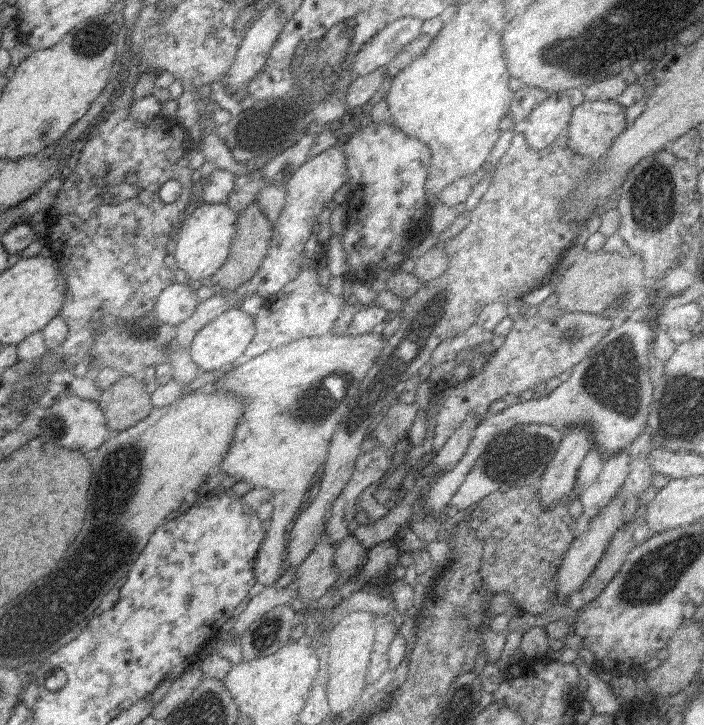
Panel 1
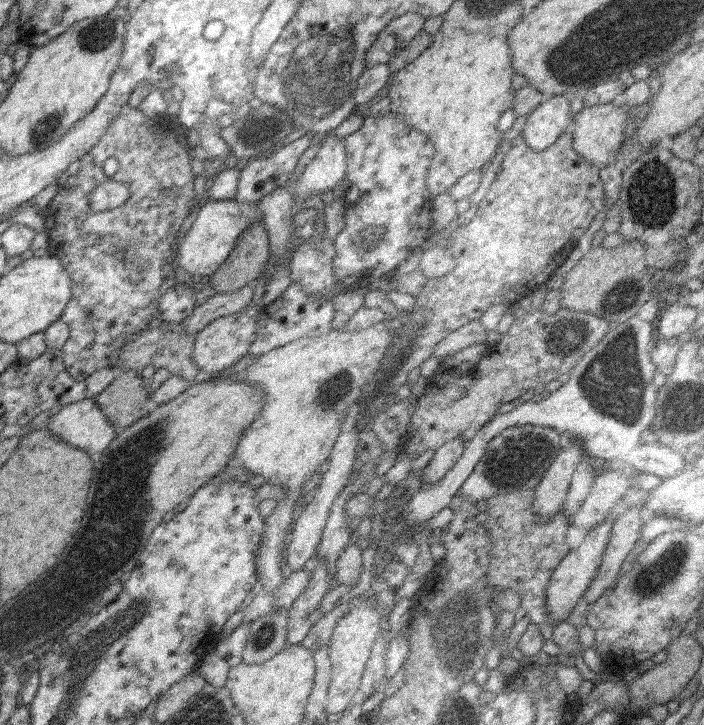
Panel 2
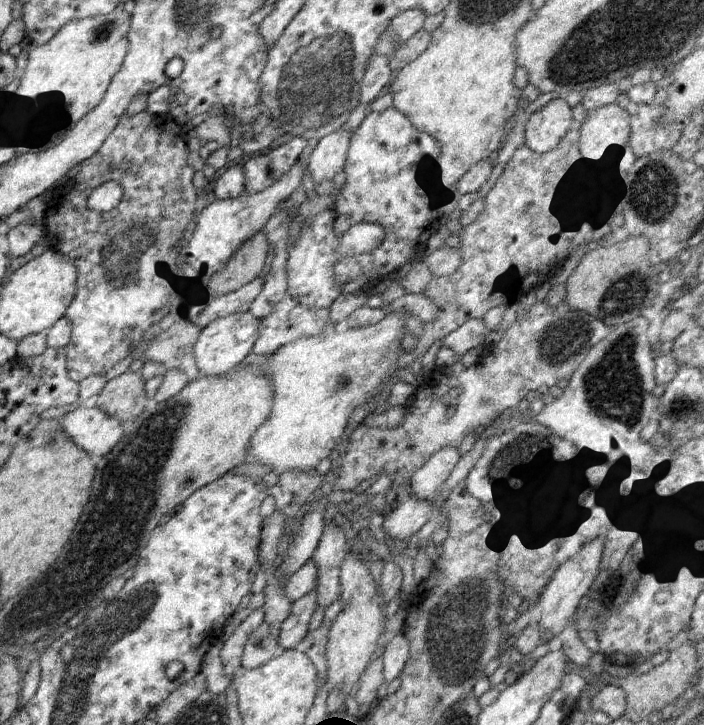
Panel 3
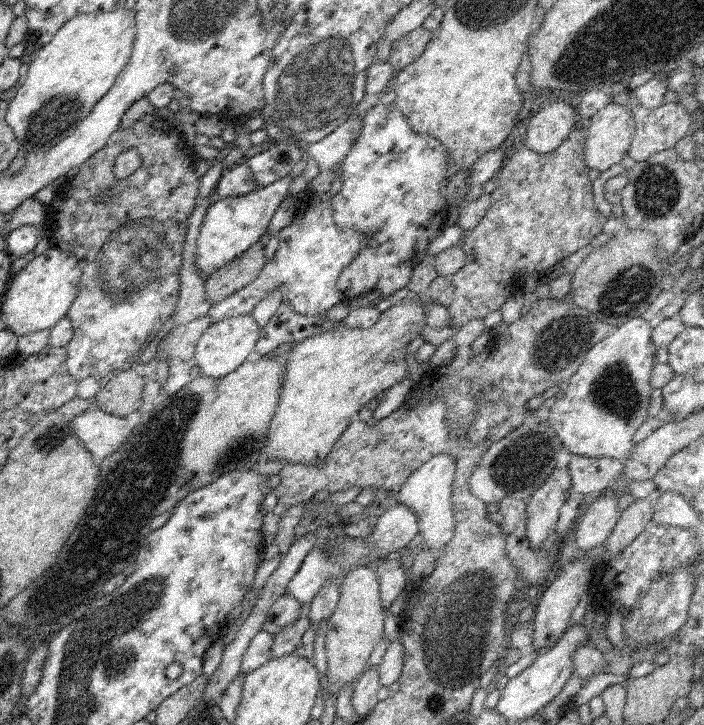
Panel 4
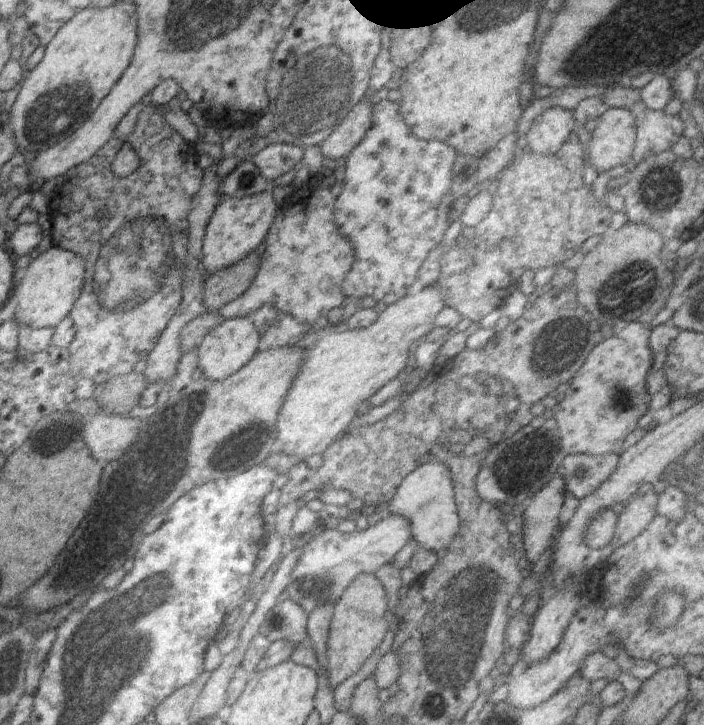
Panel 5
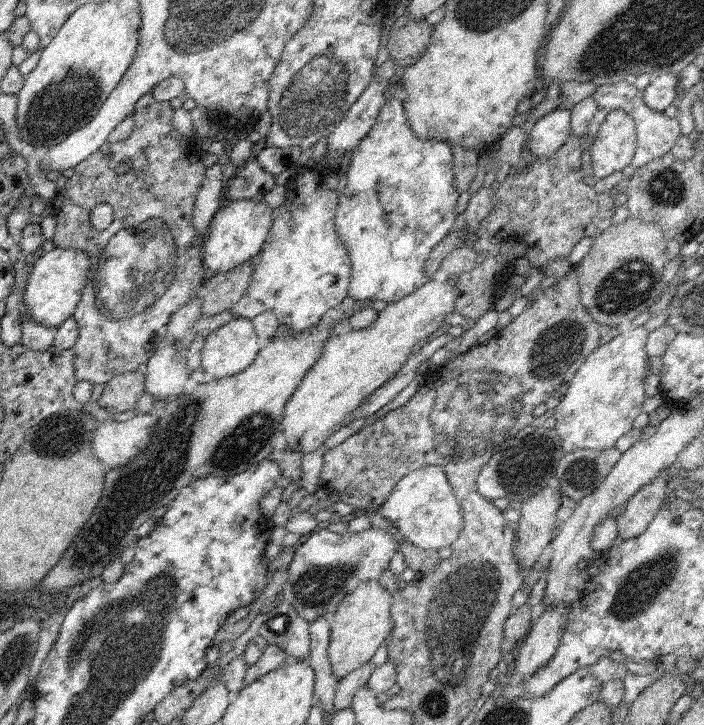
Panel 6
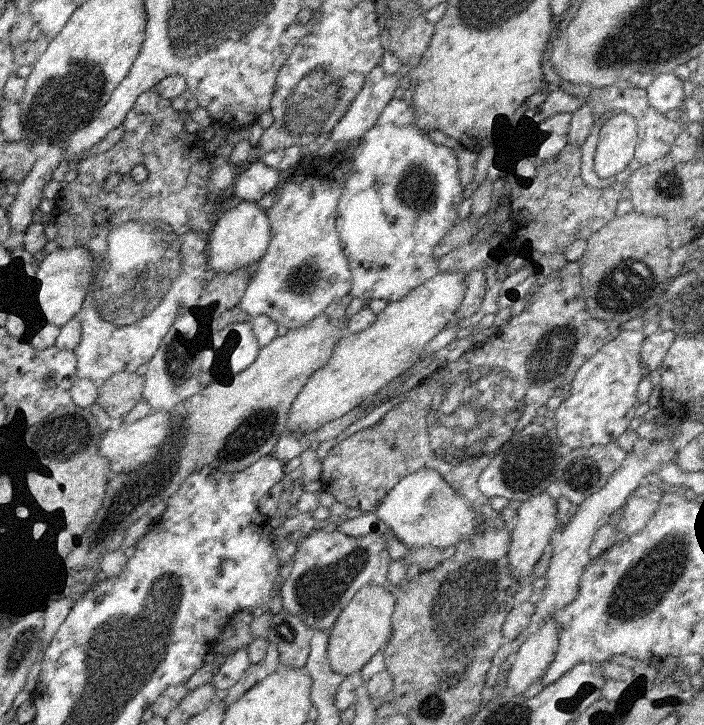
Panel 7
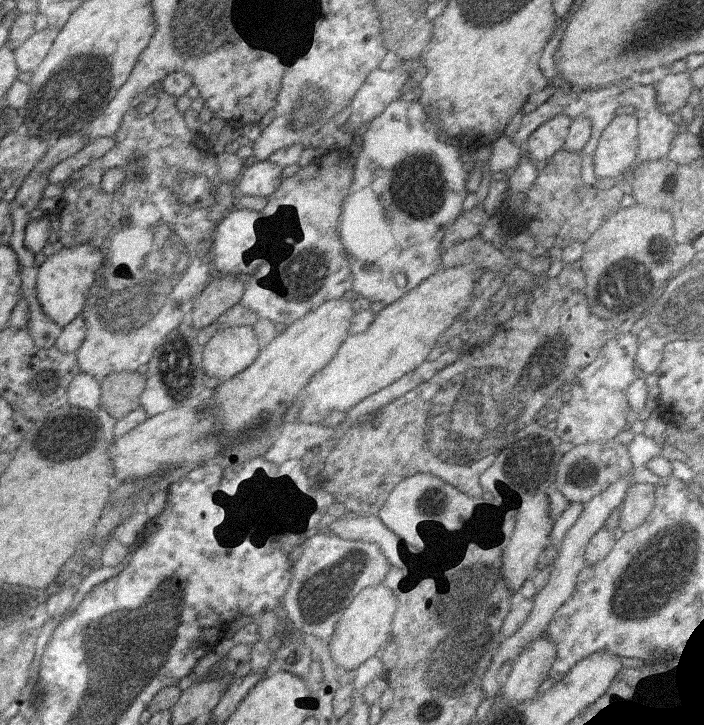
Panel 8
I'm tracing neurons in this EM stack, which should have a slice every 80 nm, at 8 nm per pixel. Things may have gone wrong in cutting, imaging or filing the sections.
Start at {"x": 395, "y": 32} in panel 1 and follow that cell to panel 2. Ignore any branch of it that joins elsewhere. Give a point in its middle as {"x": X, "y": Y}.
{"x": 401, "y": 31}

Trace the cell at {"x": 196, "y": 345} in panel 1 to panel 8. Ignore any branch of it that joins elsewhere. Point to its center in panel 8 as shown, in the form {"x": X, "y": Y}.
{"x": 232, "y": 350}

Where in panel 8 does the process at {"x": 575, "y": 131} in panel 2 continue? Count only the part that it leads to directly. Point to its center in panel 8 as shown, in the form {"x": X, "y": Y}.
{"x": 619, "y": 144}

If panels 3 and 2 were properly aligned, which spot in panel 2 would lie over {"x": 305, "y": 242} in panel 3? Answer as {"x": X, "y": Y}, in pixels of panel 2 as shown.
{"x": 305, "y": 242}

